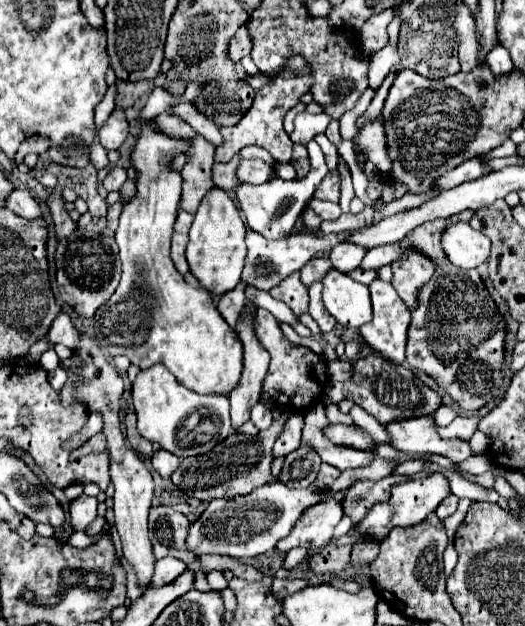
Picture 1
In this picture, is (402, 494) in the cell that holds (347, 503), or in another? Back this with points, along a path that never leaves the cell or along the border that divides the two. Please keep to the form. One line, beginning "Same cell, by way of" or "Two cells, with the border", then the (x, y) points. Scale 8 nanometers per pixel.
Two cells, with the border (354, 526), (359, 524), (376, 504), (383, 504), (385, 501), (388, 501), (392, 488), (396, 484), (407, 482), (409, 479)

